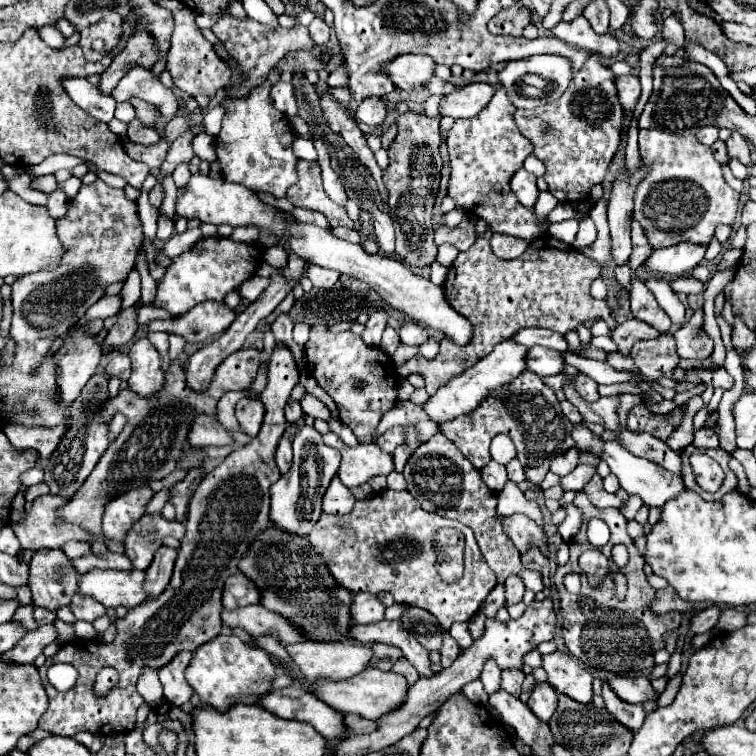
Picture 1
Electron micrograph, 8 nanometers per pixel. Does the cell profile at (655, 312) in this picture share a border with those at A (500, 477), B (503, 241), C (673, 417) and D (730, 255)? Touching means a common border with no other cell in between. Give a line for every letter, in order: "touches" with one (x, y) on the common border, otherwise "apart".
A: apart
B: apart
C: apart
D: apart

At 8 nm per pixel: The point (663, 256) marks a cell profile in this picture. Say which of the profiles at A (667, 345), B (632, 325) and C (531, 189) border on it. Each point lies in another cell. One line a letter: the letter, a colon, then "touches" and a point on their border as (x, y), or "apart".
A: apart
B: apart
C: apart

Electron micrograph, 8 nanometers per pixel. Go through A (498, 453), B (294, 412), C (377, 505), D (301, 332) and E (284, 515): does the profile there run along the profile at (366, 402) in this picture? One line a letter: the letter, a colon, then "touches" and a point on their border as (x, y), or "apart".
A: apart
B: apart
C: apart
D: touches (308, 336)
E: apart

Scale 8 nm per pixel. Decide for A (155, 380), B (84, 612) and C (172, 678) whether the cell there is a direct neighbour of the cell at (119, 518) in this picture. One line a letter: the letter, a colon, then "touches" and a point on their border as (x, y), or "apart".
A: apart
B: apart
C: apart

